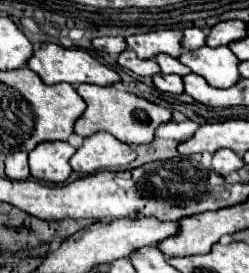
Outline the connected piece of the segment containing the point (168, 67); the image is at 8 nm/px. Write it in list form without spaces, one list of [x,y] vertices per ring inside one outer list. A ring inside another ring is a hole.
[[[167,54],[157,56],[155,60],[157,60],[157,64],[161,66],[161,72],[163,72],[163,74],[177,74],[177,76],[185,76],[185,74],[189,74],[189,72],[191,72],[187,66],[183,66],[179,60],[175,60],[175,58],[167,56]]]

